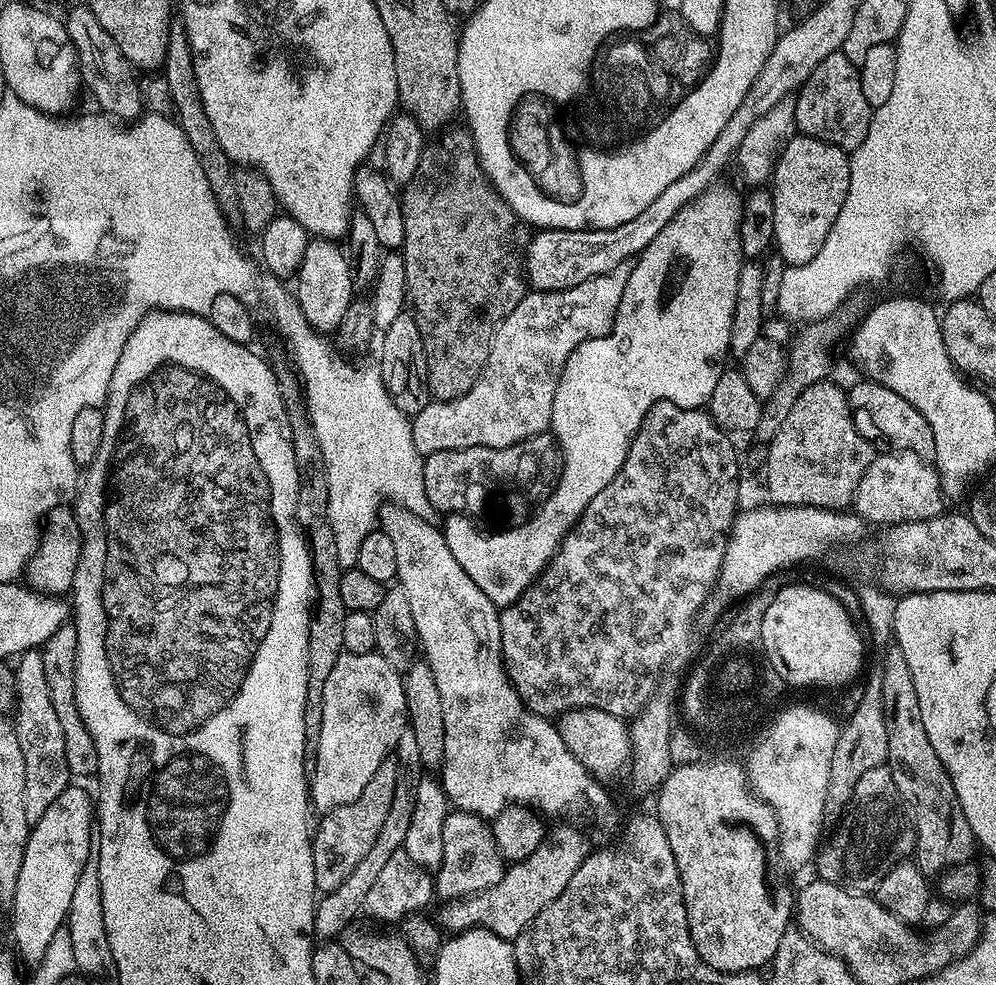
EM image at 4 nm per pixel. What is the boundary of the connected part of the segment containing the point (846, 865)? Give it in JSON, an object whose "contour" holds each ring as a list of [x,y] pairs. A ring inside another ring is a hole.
{"contour":[[[886,766],[866,770],[862,778],[852,788],[852,794],[843,805],[844,813],[832,832],[832,837],[825,839],[819,845],[814,856],[816,864],[815,875],[819,879],[830,882],[839,888],[846,888],[850,892],[868,894],[875,890],[882,878],[895,864],[901,863],[905,858],[911,857],[916,851],[916,829],[905,809],[904,801],[898,794],[898,786],[894,786],[892,772]]]}

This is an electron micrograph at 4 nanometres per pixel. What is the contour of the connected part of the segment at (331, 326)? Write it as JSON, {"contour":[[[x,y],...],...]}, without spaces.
{"contour":[[[312,238],[309,239],[302,258],[301,266],[294,275],[294,295],[300,304],[305,318],[317,331],[332,334],[337,331],[343,322],[343,315],[354,299],[354,285],[348,258],[343,247],[340,248],[335,239]]]}

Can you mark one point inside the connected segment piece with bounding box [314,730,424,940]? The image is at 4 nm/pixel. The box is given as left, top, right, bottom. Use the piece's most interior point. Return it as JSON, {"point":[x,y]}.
{"point":[335,910]}

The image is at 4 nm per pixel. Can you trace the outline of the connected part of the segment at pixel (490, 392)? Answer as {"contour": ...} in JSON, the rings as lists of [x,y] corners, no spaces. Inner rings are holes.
{"contour":[[[632,260],[614,266],[605,276],[595,276],[586,282],[578,282],[578,286],[570,286],[557,292],[529,291],[510,310],[508,317],[497,324],[492,333],[492,345],[486,366],[478,378],[478,382],[462,398],[430,402],[417,416],[411,417],[412,437],[417,453],[421,457],[429,456],[442,450],[455,448],[505,448],[514,446],[531,436],[545,435],[552,427],[552,411],[554,410],[554,390],[558,390],[558,382],[562,378],[562,370],[574,354],[574,350],[582,342],[591,340],[593,336],[606,336],[612,330],[616,320],[616,311],[622,302],[622,290],[626,290],[626,282],[632,273]]]}

